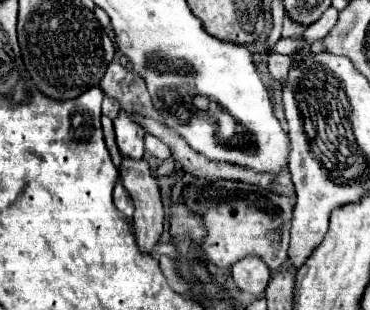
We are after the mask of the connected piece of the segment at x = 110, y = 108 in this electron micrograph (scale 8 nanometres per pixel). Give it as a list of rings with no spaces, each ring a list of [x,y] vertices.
[[[105,95],[105,97],[103,97],[103,115],[115,119],[117,113],[119,113],[119,103],[117,103],[117,99]]]

